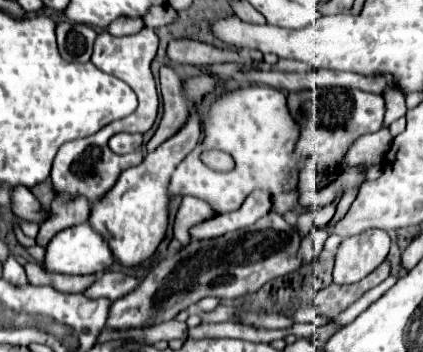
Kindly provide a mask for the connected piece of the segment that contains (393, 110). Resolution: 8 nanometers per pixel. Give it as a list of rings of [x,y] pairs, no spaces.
[[[389,88],[383,94],[383,98],[385,98],[385,126],[389,126],[393,120],[405,116],[405,112],[407,112],[407,108],[405,108],[405,96],[399,94],[397,90]]]

